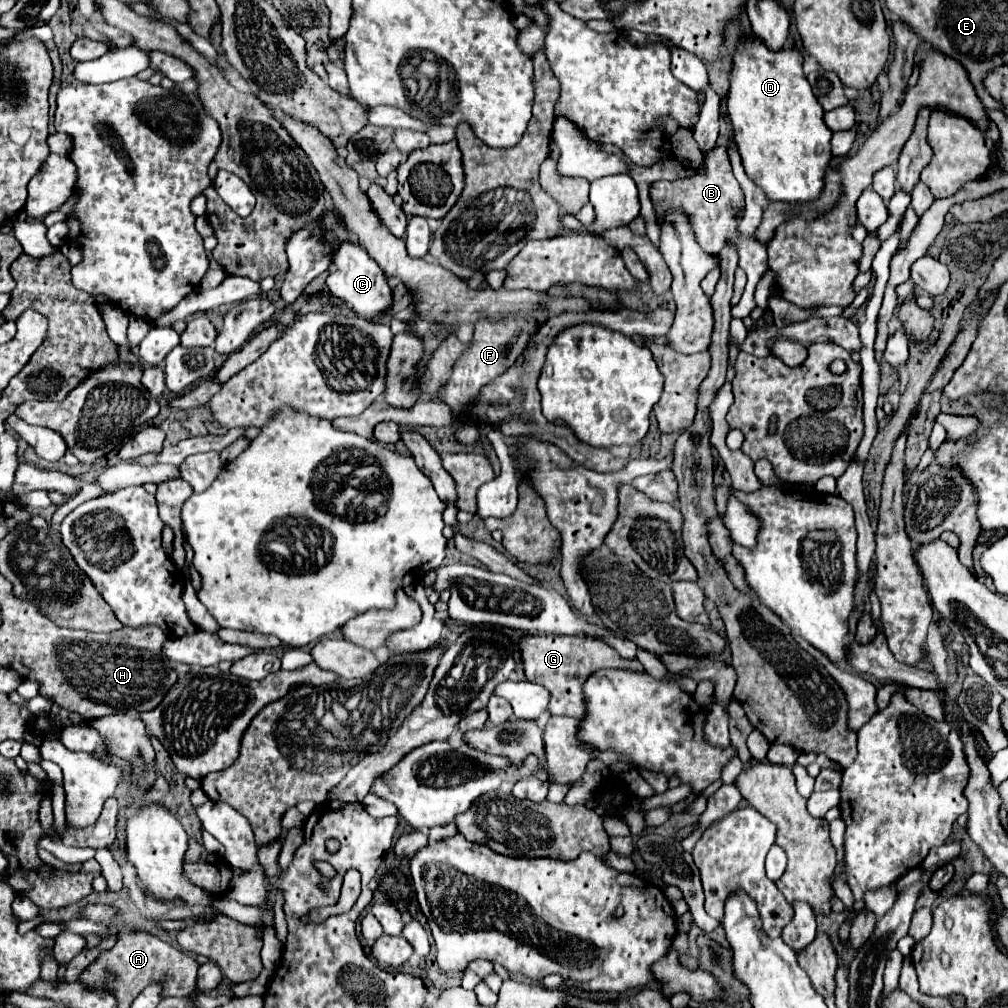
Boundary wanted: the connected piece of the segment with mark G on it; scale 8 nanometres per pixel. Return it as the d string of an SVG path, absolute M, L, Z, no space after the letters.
M526 635L518 647L522 651L526 679L532 683L544 685L552 693L552 699L548 705L548 711L552 715L582 717L582 713L584 713L582 685L590 673L594 673L602 667L620 667L620 669L632 669L632 671L644 669L638 659L630 661L630 659L618 657L618 653L614 653L614 649L610 649L610 645L606 645L602 641L594 641L594 639L584 639L584 637Z

